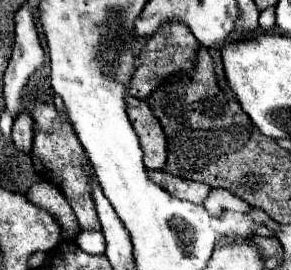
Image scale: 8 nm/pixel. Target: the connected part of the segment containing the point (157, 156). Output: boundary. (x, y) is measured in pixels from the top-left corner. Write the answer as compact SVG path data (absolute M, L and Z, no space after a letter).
M126 98L126 112L140 138L144 166L148 170L162 170L166 166L166 136L160 122L154 118L148 104L138 98Z

